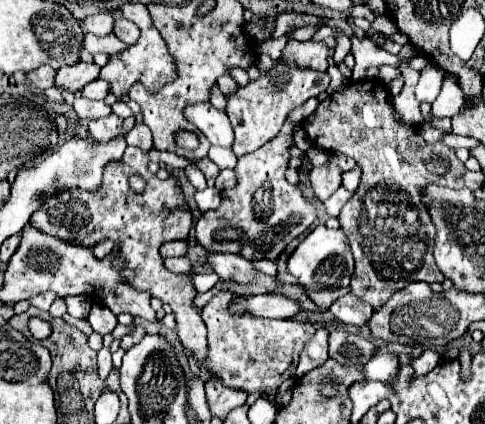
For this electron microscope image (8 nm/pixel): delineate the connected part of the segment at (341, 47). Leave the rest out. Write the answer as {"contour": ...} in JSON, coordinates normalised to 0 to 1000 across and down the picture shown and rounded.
{"contour":[[[660,66],[652,80],[643,85],[643,94],[668,94],[668,85],[672,85],[672,90],[691,90],[693,113],[691,127],[687,127],[687,139],[693,153],[701,151],[724,123],[722,92],[705,73],[693,66]]]}

